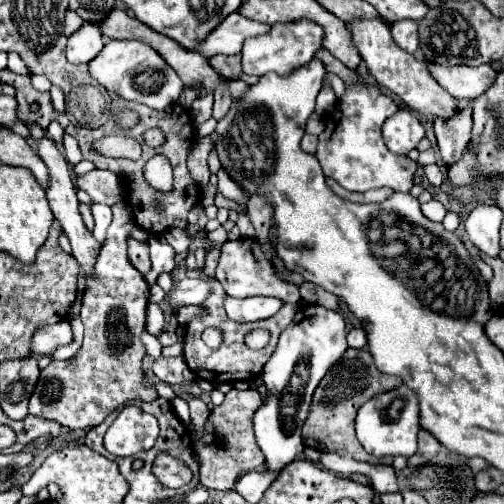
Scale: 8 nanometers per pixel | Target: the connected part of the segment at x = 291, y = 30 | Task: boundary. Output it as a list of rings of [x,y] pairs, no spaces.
[[[301,20],[297,24],[275,24],[269,34],[255,36],[243,44],[243,72],[253,76],[263,76],[267,72],[277,72],[281,76],[289,74],[313,58],[321,48],[321,34],[321,26],[309,20]]]

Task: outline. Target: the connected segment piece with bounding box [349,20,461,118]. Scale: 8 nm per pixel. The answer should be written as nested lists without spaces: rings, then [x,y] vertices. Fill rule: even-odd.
[[[361,20],[361,24],[349,24],[349,30],[353,32],[353,42],[357,42],[361,58],[367,64],[367,70],[375,76],[377,84],[397,94],[411,110],[429,118],[451,118],[461,112],[459,102],[439,86],[427,64],[393,44],[393,38],[389,36],[391,30],[383,20]]]

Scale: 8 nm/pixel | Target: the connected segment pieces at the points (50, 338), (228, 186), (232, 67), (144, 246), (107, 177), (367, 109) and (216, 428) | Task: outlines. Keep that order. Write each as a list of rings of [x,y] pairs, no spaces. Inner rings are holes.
[[[61,320],[57,324],[51,324],[51,326],[37,330],[33,340],[31,340],[29,350],[31,350],[31,356],[43,356],[43,354],[49,354],[51,350],[65,346],[65,344],[71,344],[71,342],[73,342],[71,326],[67,320]]]
[[[219,170],[217,178],[219,178],[219,186],[217,186],[217,190],[219,190],[225,198],[239,200],[239,202],[245,202],[245,200],[247,200],[247,198],[245,198],[245,192],[241,194],[241,188],[237,188],[237,184],[233,184],[233,180],[229,180],[229,176],[225,176],[225,172]]]
[[[217,54],[209,60],[213,64],[213,68],[221,74],[225,74],[228,79],[238,79],[241,74],[241,54],[235,54],[235,56],[223,56],[223,54]]]
[[[129,238],[127,240],[127,258],[141,274],[149,272],[149,244],[147,242]]]
[[[91,170],[87,174],[77,176],[77,188],[85,190],[95,202],[113,206],[125,198],[125,190],[121,188],[121,180],[117,174],[109,170]]]
[[[369,82],[345,84],[345,94],[339,98],[337,108],[325,116],[325,130],[319,134],[319,146],[315,152],[325,176],[333,178],[349,192],[365,192],[383,186],[409,192],[413,186],[413,174],[417,172],[417,162],[407,156],[391,154],[381,136],[385,120],[397,110],[397,102],[377,86]]]
[[[235,390],[225,394],[225,402],[217,406],[207,424],[205,434],[197,442],[197,454],[201,458],[201,484],[213,490],[231,490],[239,476],[257,470],[263,464],[263,452],[253,436],[253,414],[261,406],[257,390]]]

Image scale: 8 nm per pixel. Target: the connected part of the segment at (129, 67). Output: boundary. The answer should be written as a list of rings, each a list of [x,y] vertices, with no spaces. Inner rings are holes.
[[[109,40],[103,52],[89,62],[89,72],[109,92],[123,96],[125,100],[141,102],[153,110],[175,104],[183,90],[183,82],[177,72],[141,40]]]

